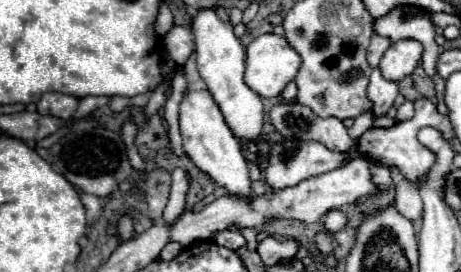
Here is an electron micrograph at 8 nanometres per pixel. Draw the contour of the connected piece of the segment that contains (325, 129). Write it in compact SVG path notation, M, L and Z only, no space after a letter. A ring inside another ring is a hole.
M283 103L271 109L271 121L283 137L315 139L331 151L347 151L355 145L343 123L335 117L321 119L309 107L299 103Z

